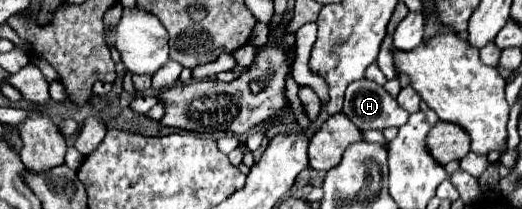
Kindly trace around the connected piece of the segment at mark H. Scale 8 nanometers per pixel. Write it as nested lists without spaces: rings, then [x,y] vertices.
[[[369,79],[353,81],[345,91],[343,113],[361,129],[387,129],[407,123],[409,113],[377,83]]]

